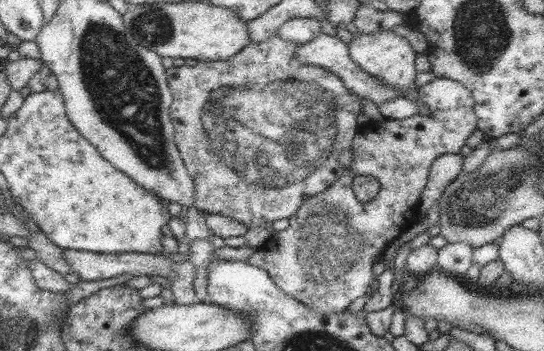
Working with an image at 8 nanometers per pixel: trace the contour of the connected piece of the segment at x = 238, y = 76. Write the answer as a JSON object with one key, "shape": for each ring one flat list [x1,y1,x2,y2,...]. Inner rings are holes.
{"shape":[[271,35,265,41,247,44,240,52,225,61,198,61,195,66,184,63,166,69,167,83,173,94,170,118,175,129,175,146,180,151,188,175,193,179,193,206,207,214,221,214,239,221,248,230,266,228,269,233,275,233,273,224,277,220,289,219,300,206,319,193,324,193,334,181,350,174,353,155,353,138,358,132,358,119,363,115,363,98,351,93,335,73,317,65,305,65,295,57,299,43,285,41,279,35]]}

